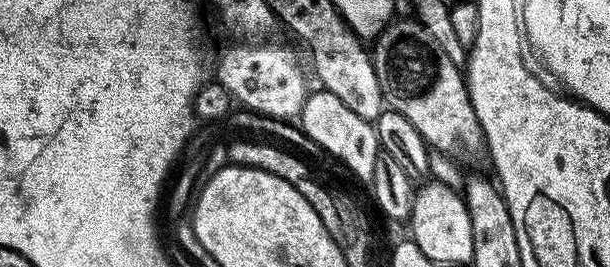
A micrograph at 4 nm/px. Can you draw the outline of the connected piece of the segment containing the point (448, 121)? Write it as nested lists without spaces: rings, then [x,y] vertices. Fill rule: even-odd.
[[[394,18],[383,34],[377,36],[371,47],[373,68],[375,77],[379,77],[382,99],[385,100],[388,110],[403,113],[403,117],[407,117],[407,121],[411,121],[411,125],[419,129],[430,148],[441,150],[457,161],[461,161],[461,158],[477,159],[480,155],[482,158],[485,151],[485,134],[479,125],[479,117],[475,117],[462,68],[457,67],[455,61],[451,61],[451,57],[443,53],[443,49],[439,49],[435,37],[431,37],[431,33],[427,33],[427,29],[423,29],[423,25],[417,22],[416,18],[408,18]]]

